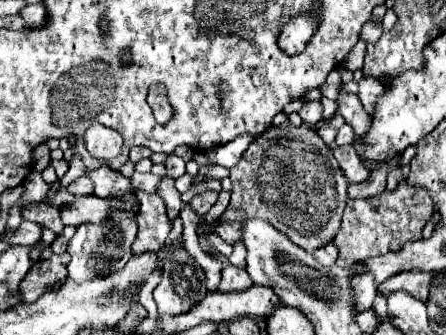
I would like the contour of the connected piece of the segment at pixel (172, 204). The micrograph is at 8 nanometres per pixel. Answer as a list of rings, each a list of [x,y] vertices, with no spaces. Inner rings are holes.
[[[162,178],[162,182],[158,184],[158,196],[162,196],[162,200],[166,202],[166,214],[170,220],[174,220],[178,214],[180,214],[180,208],[182,208],[182,200],[180,200],[180,194],[178,190],[174,188],[174,180],[172,178]]]

